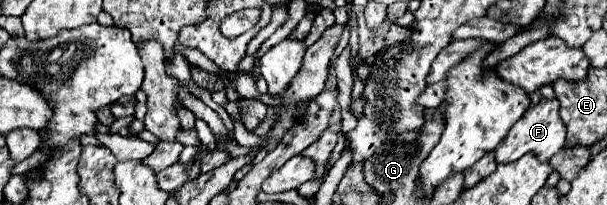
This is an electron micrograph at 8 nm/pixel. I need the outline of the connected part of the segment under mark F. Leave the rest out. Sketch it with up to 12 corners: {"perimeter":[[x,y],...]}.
{"perimeter":[[541,99],[495,149],[497,163],[535,153],[543,163],[565,145],[557,99]]}

